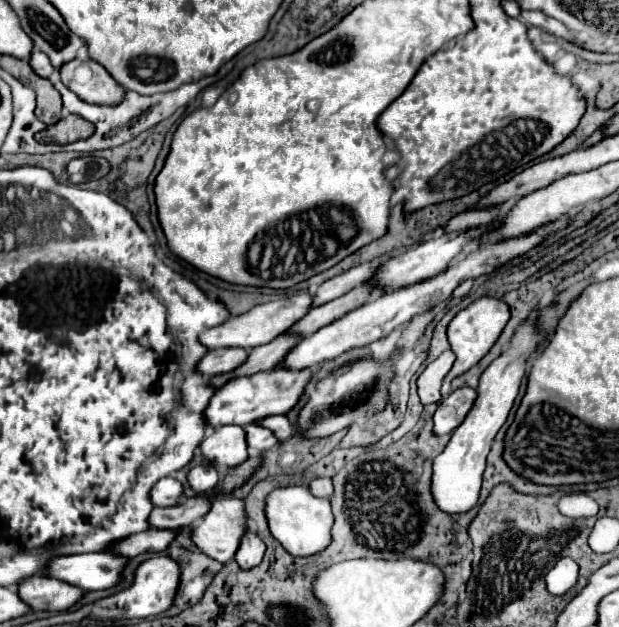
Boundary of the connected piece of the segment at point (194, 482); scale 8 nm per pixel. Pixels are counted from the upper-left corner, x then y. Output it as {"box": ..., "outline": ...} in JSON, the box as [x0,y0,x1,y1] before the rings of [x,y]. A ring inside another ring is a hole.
{"box":[188,464,218,493],"outline":[[[199,464],[198,467],[190,469],[188,473],[188,485],[196,493],[206,493],[218,483],[218,473],[210,464]]]}

